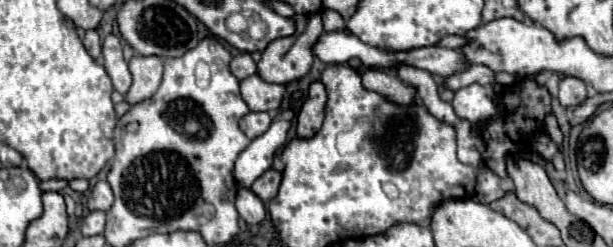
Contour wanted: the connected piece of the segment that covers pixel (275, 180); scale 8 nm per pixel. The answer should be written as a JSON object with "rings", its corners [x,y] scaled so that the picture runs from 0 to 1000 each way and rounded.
{"rings":[[[442,680],[442,688],[429,696],[429,704],[413,737],[409,769],[413,769],[429,818],[436,818],[436,810],[449,802],[449,785],[452,785],[452,769],[455,769],[455,745],[458,745],[458,696],[452,696],[452,688]]]}

